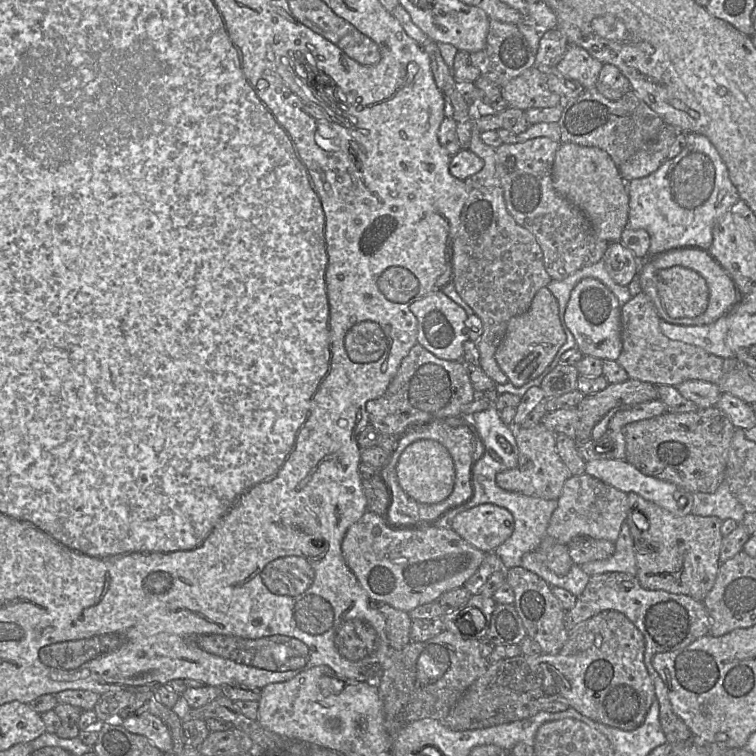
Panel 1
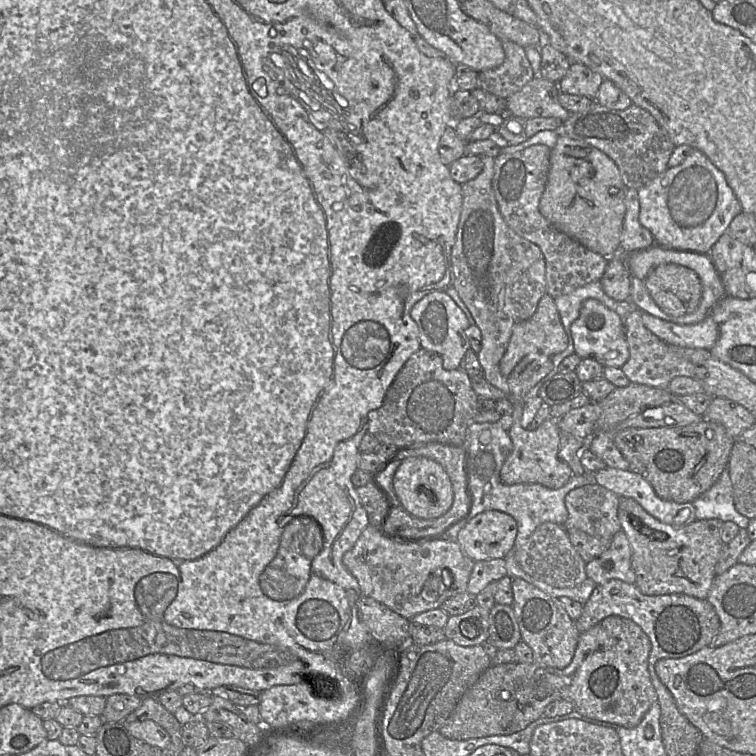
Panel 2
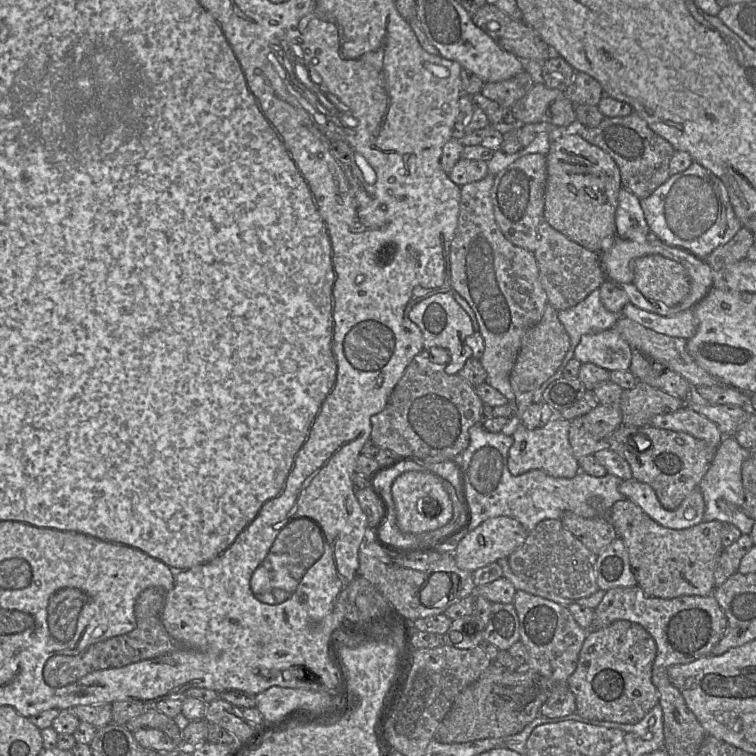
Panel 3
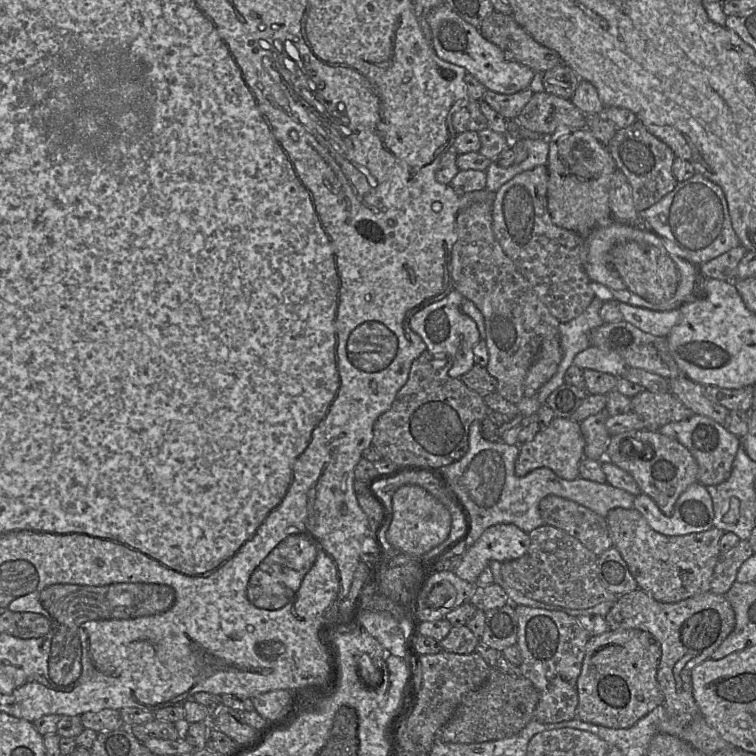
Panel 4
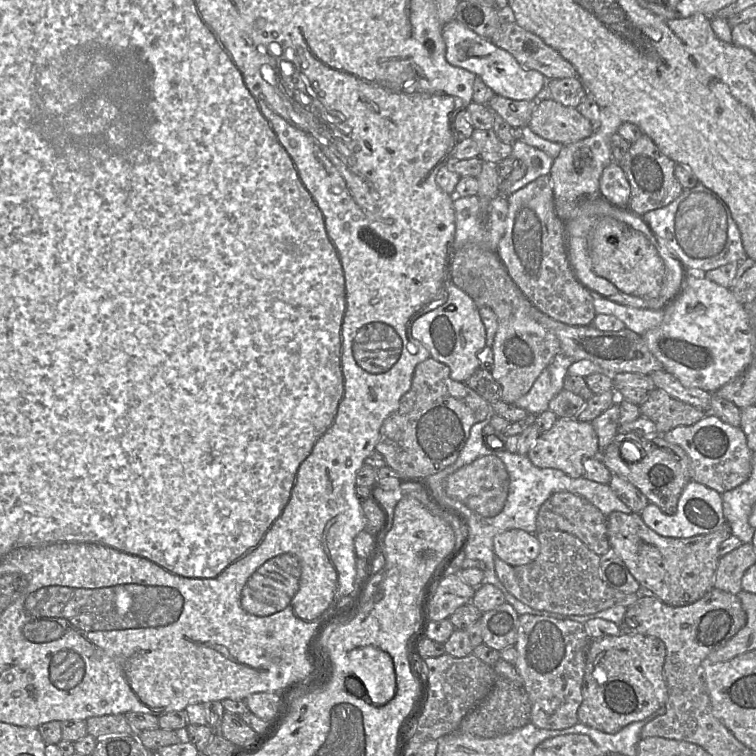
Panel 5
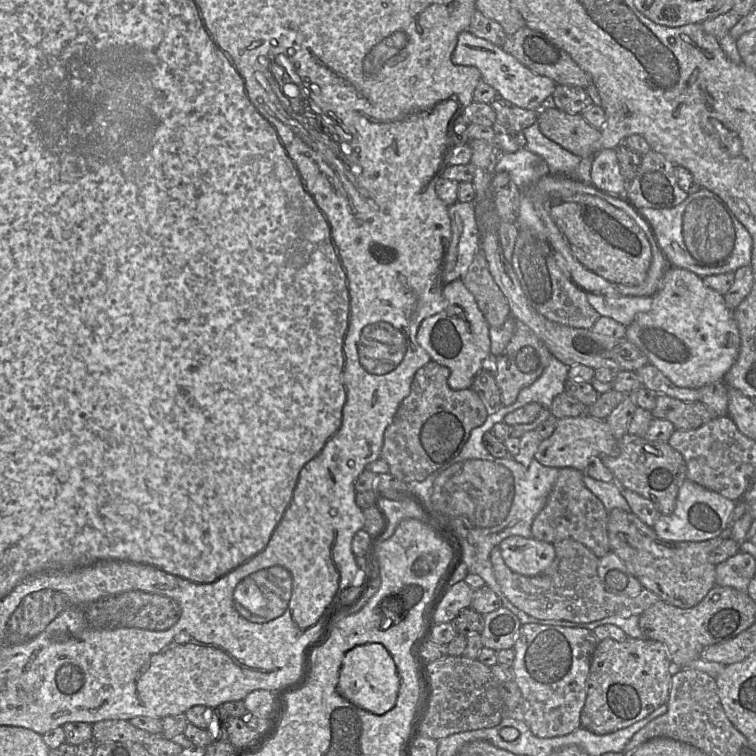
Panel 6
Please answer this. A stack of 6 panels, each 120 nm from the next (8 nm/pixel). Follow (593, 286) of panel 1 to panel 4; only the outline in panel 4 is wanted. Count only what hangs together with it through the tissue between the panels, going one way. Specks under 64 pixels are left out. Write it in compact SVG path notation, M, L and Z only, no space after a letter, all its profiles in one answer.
M590 346L578 353L573 364L582 370L591 369L621 377L627 369L625 361L616 353Z

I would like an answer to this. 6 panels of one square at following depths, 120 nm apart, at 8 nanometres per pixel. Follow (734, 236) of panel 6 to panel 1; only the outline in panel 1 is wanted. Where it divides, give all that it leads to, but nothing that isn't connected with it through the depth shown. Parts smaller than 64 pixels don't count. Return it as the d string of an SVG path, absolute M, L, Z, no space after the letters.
M693 132L686 133L685 137L686 137L686 144L677 156L675 156L672 159L665 160L656 171L654 171L653 173L651 173L646 177L627 181L628 182L627 192L629 196L629 213L628 213L628 221L625 228L632 230L644 229L650 235L650 247L648 250L649 252L648 256L645 259L639 260L639 266L643 263L643 261L647 261L652 256L676 248L697 247L703 250L709 250L713 241L712 229L714 223L723 214L725 214L727 211L730 211L730 208L740 199L737 188L734 186L734 184L731 182L729 178L728 168L724 163L724 161L722 160L721 156L719 155L717 149L712 144L712 142L706 136Z

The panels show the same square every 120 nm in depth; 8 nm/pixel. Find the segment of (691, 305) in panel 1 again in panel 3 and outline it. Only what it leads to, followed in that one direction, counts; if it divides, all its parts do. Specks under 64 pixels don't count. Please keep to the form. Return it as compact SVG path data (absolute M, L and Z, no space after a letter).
M659 254L639 257L633 261L633 284L641 295L648 300L656 303L657 308L663 306L680 306L680 298L686 294L689 281L684 266L669 258Z

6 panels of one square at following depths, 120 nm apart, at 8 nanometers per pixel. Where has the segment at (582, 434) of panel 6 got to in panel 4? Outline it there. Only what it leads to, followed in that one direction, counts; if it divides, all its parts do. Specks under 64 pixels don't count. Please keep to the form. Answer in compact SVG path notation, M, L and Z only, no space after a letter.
M555 417L549 426L540 430L531 441L519 446L520 451L515 462L515 474L518 477L524 477L541 467L551 469L557 476L566 480L575 480L580 476L579 463L584 458L585 440L580 423L572 419Z

